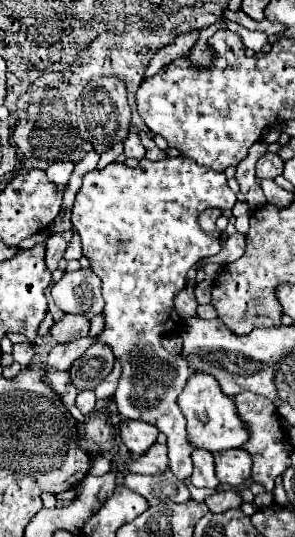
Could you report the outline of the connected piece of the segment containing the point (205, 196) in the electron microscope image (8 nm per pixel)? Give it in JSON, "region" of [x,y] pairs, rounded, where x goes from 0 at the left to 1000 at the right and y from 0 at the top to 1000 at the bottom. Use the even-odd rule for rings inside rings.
{"region":[[[634,291],[553,294],[532,302],[485,294],[464,313],[437,313],[410,302],[376,302],[349,317],[322,313],[295,320],[281,328],[281,346],[261,358],[241,399],[247,425],[268,432],[281,451],[281,477],[308,488],[308,503],[349,525],[356,611],[336,633],[369,641],[383,648],[383,659],[417,674],[417,696],[390,726],[403,771],[437,782],[505,786],[532,793],[539,804],[566,808],[573,872],[620,901],[654,886],[654,834],[634,816],[627,778],[600,752],[600,737],[620,730],[647,689],[620,667],[593,667],[546,644],[546,629],[620,611],[620,596],[586,577],[586,555],[627,533],[627,514],[647,495],[668,484],[722,477],[749,466],[742,447],[681,432],[681,425],[668,421],[668,402],[715,384],[749,391],[790,387],[797,376],[803,365],[769,346],[756,320],[722,320],[715,313],[668,305]]]}

